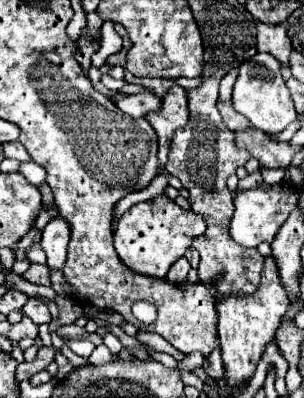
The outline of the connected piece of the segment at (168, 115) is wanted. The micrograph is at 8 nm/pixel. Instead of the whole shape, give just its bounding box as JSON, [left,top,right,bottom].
[145,85,187,169]

